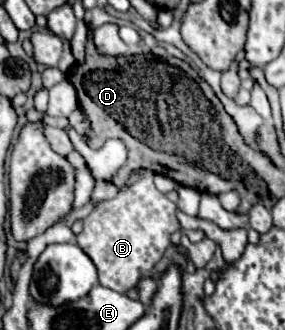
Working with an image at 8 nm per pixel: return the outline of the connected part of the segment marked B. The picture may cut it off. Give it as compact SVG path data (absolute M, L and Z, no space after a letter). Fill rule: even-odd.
M145 171L145 175L139 181L135 181L133 185L129 185L127 189L121 189L113 199L95 205L91 215L87 215L83 219L83 231L81 231L81 235L77 235L77 243L95 263L95 267L99 271L99 283L103 287L109 287L109 289L119 291L119 293L127 293L131 287L135 287L135 283L145 273L149 273L153 269L153 265L161 259L163 251L169 247L171 235L181 229L179 221L175 217L175 209L177 209L175 203L171 203L155 187L153 173L149 173L149 171Z

